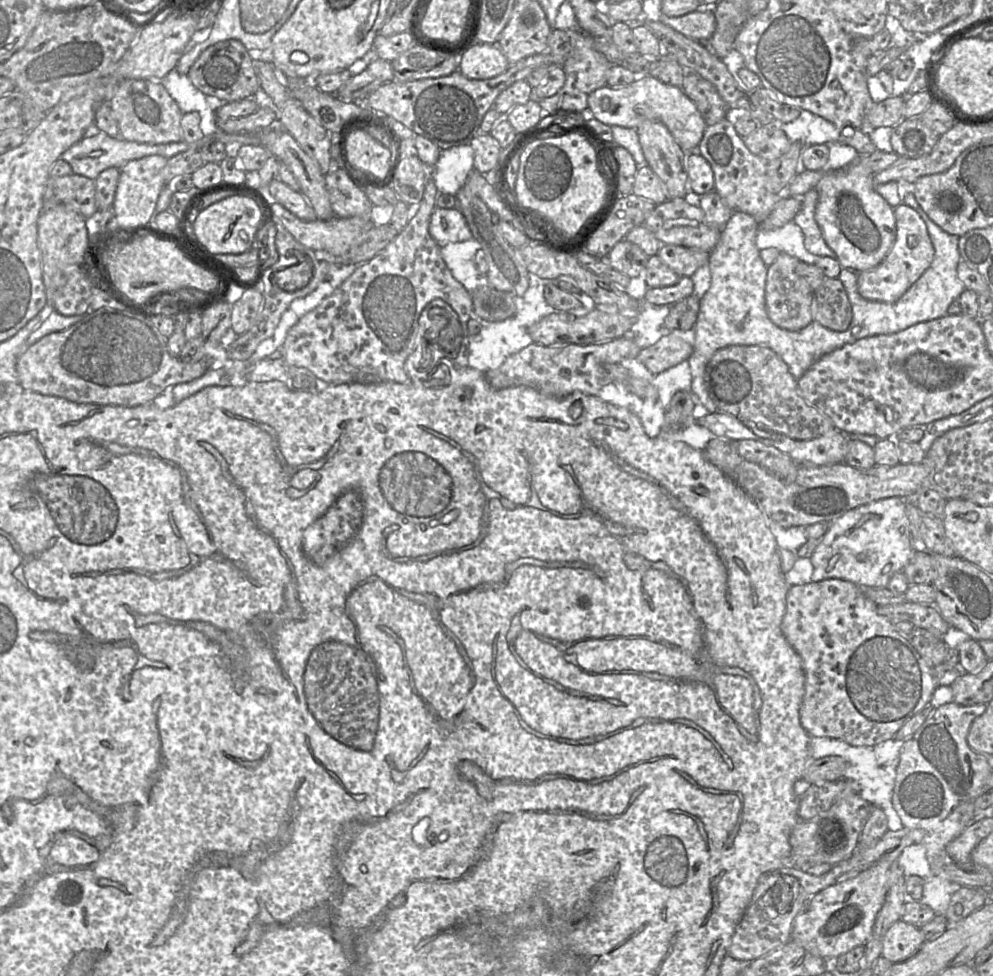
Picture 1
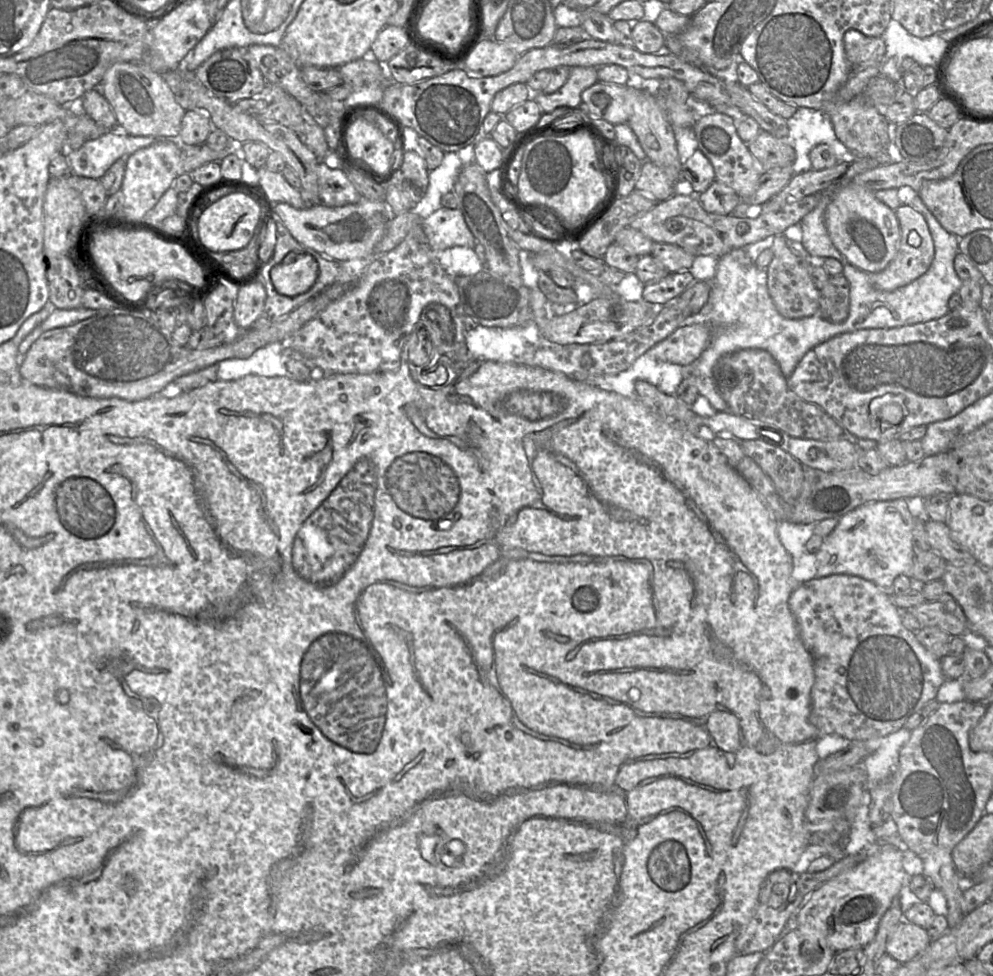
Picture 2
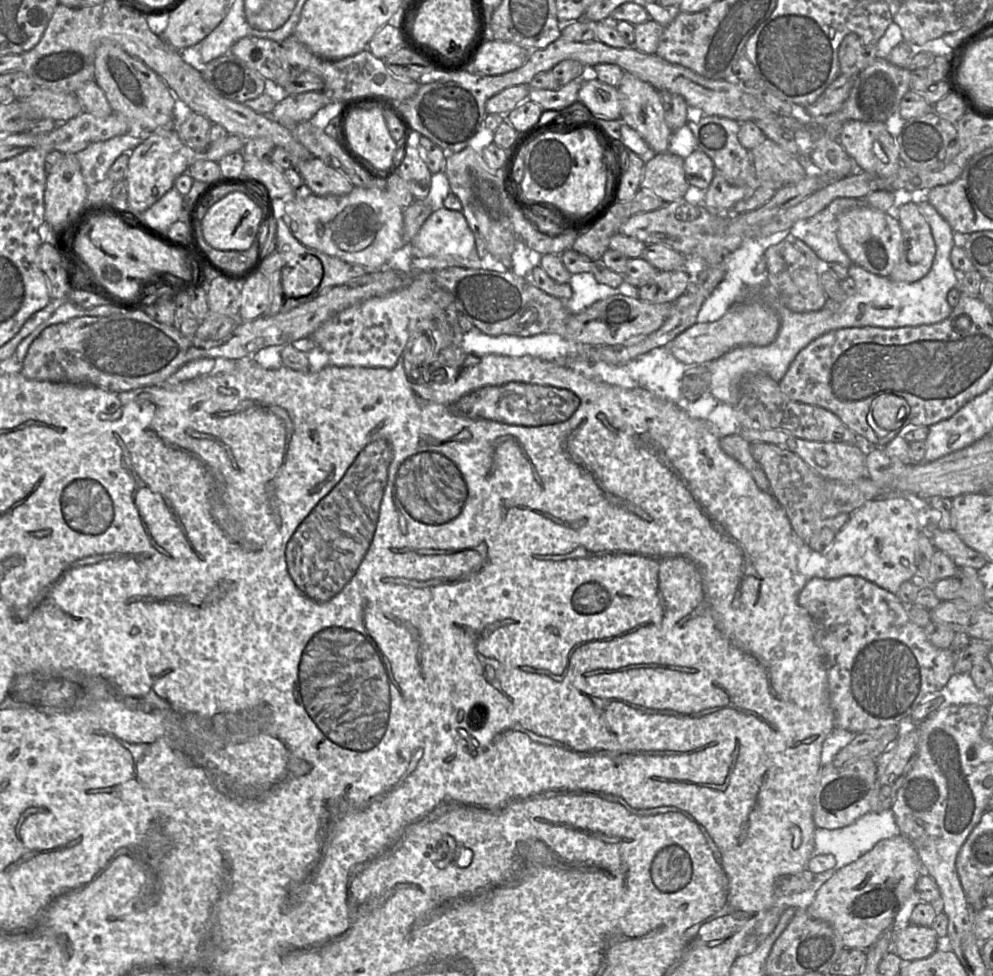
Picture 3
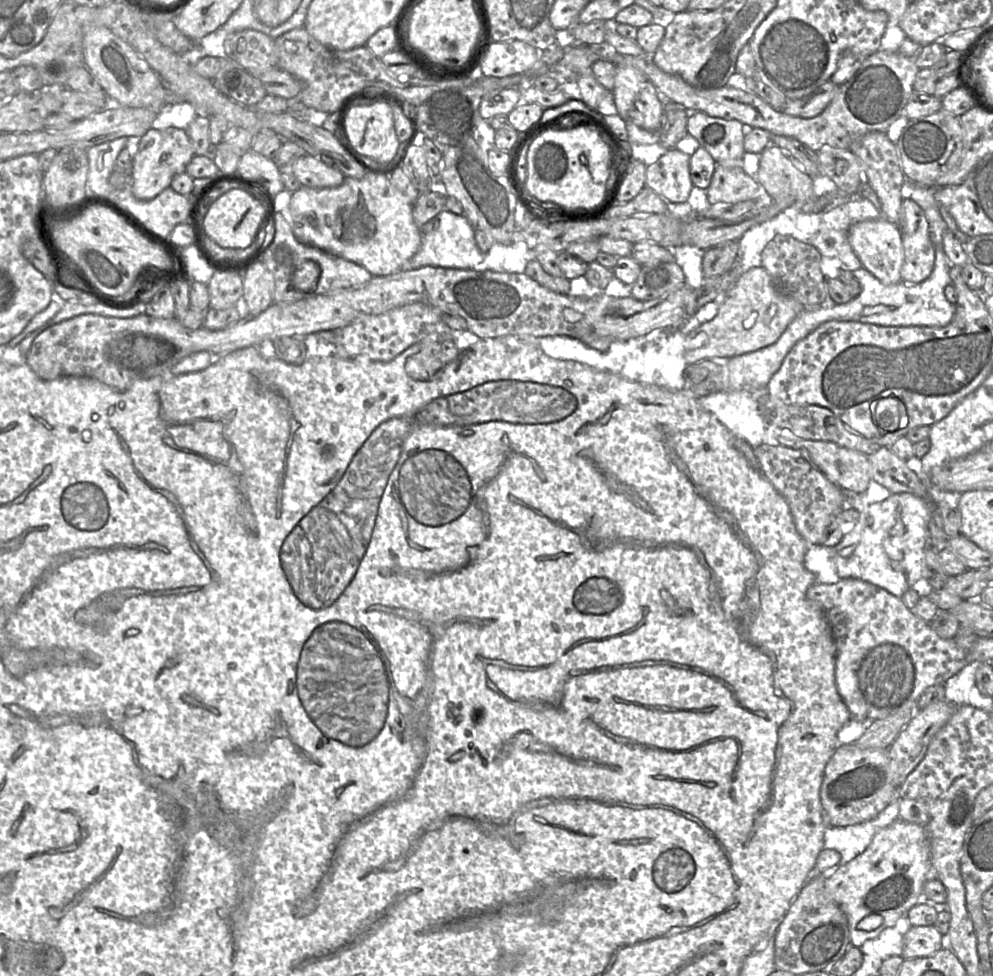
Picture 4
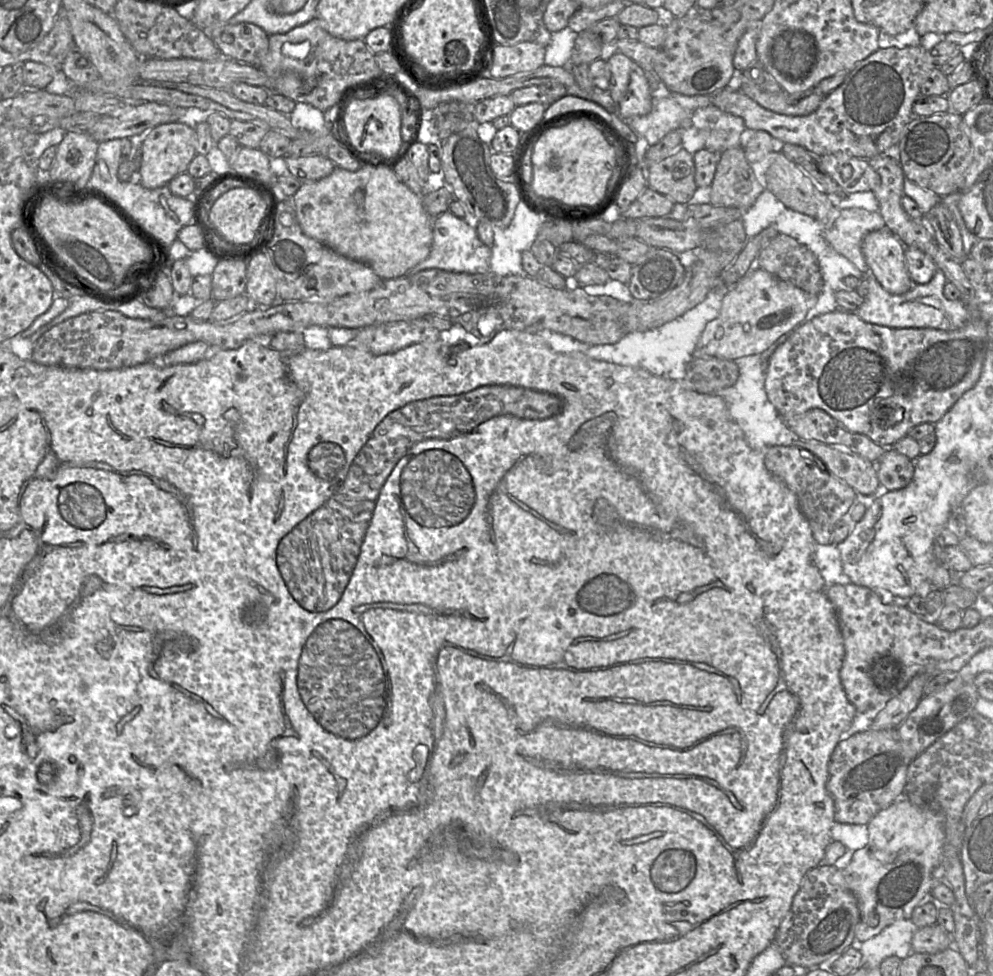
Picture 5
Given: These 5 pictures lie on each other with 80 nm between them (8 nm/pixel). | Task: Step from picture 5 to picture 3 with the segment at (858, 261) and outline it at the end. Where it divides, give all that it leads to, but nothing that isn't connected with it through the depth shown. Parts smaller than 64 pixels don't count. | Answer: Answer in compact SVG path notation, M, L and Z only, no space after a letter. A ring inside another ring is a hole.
M837 198L825 209L806 219L803 241L823 263L836 262L846 268L853 264L838 240L838 218L842 212L862 205L867 205L865 198Z

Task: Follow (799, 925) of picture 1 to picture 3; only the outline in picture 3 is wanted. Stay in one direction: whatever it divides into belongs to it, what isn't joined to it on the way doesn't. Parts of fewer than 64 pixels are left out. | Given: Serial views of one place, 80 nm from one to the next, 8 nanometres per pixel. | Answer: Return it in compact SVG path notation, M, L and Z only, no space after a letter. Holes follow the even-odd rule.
M900 834L883 839L856 861L840 868L824 882L806 910L812 918L827 922L840 937L845 948L867 949L885 929L892 926L904 902L913 892L916 892L916 881L923 872L918 853L907 838Z

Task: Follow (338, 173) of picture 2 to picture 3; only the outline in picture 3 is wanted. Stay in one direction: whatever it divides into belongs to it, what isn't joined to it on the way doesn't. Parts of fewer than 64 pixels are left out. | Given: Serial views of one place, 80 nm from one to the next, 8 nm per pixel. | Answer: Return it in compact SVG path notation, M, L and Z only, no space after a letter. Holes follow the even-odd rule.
M317 157L300 164L298 172L303 179L304 192L317 196L343 196L354 188L341 171L328 167Z

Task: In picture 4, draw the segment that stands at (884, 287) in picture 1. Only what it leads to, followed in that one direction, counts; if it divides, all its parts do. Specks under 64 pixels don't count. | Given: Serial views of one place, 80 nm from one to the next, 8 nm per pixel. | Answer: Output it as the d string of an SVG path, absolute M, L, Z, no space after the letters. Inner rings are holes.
M912 199L902 201L902 244L904 262L901 281L918 284L932 273L935 264L935 246L930 238L929 223L924 211Z

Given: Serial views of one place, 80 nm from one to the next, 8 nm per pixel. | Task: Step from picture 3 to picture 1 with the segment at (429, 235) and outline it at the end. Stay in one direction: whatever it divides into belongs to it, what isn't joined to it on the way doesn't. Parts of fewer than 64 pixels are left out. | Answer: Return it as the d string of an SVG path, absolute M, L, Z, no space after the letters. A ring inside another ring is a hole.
M436 207L431 215L429 233L440 247L473 238L464 215L456 207L451 209Z

